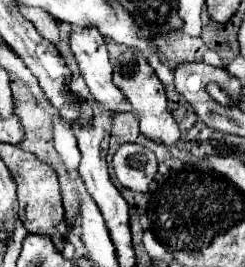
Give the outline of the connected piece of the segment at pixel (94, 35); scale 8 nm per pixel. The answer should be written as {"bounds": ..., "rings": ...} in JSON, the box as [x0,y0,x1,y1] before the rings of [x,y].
{"bounds":[71,28,125,114],"rings":[[[95,28],[73,32],[71,50],[93,98],[103,104],[111,114],[121,112],[125,94],[111,80],[111,64],[107,58],[105,38]]]}

